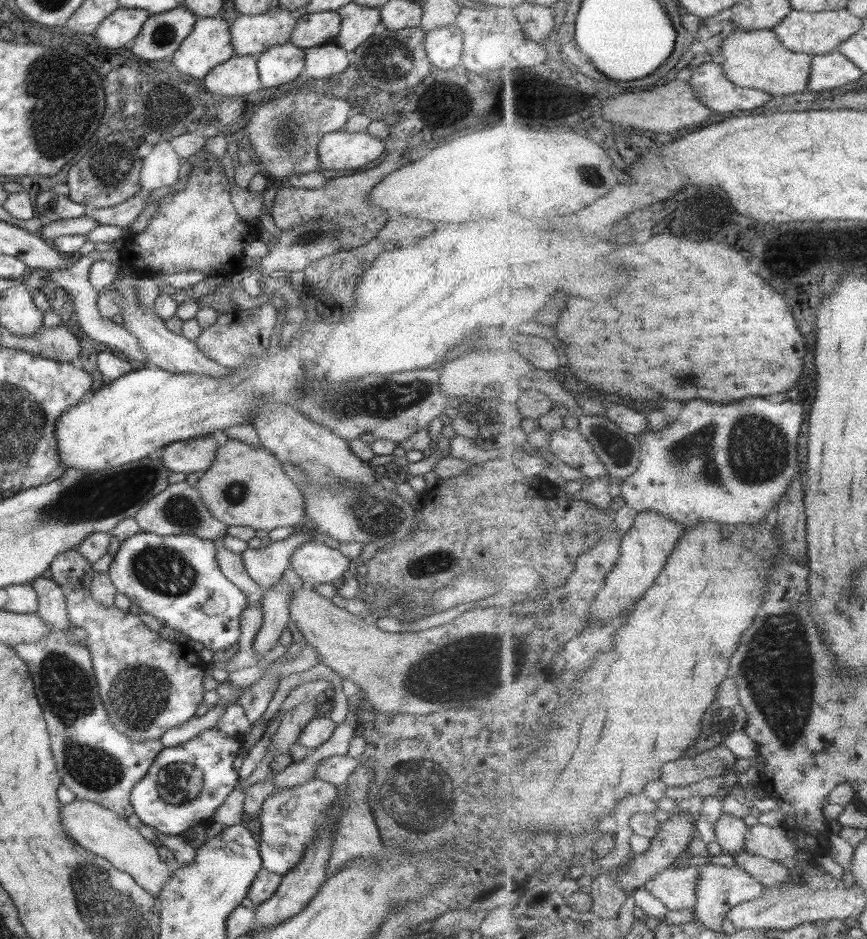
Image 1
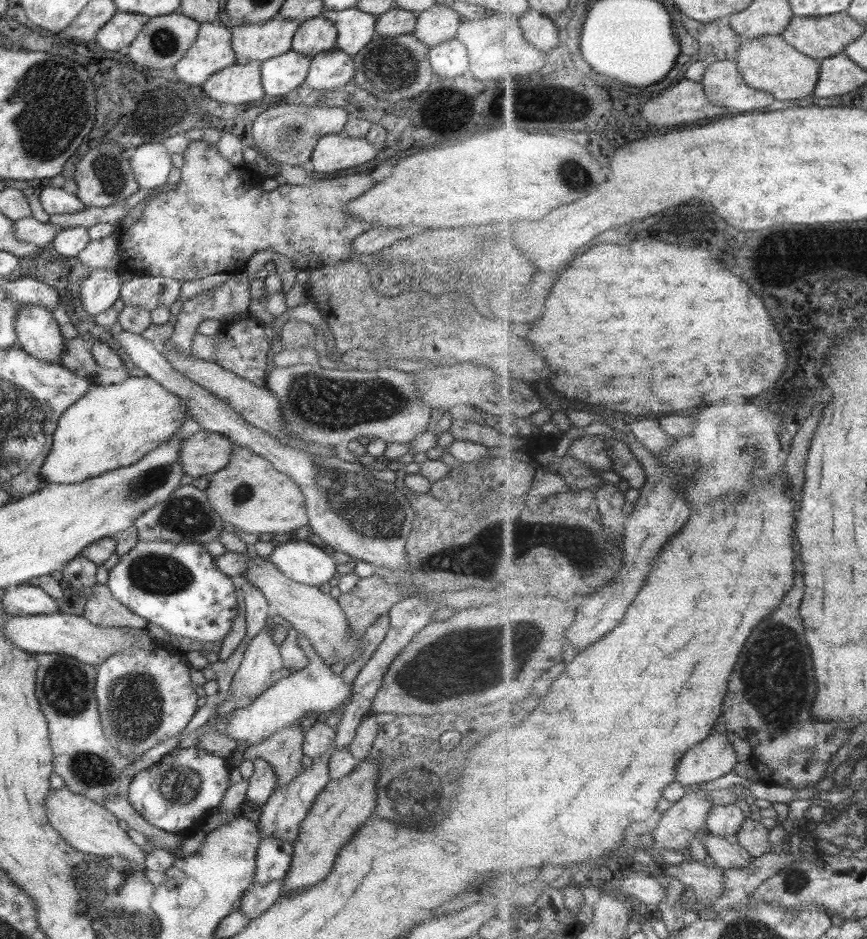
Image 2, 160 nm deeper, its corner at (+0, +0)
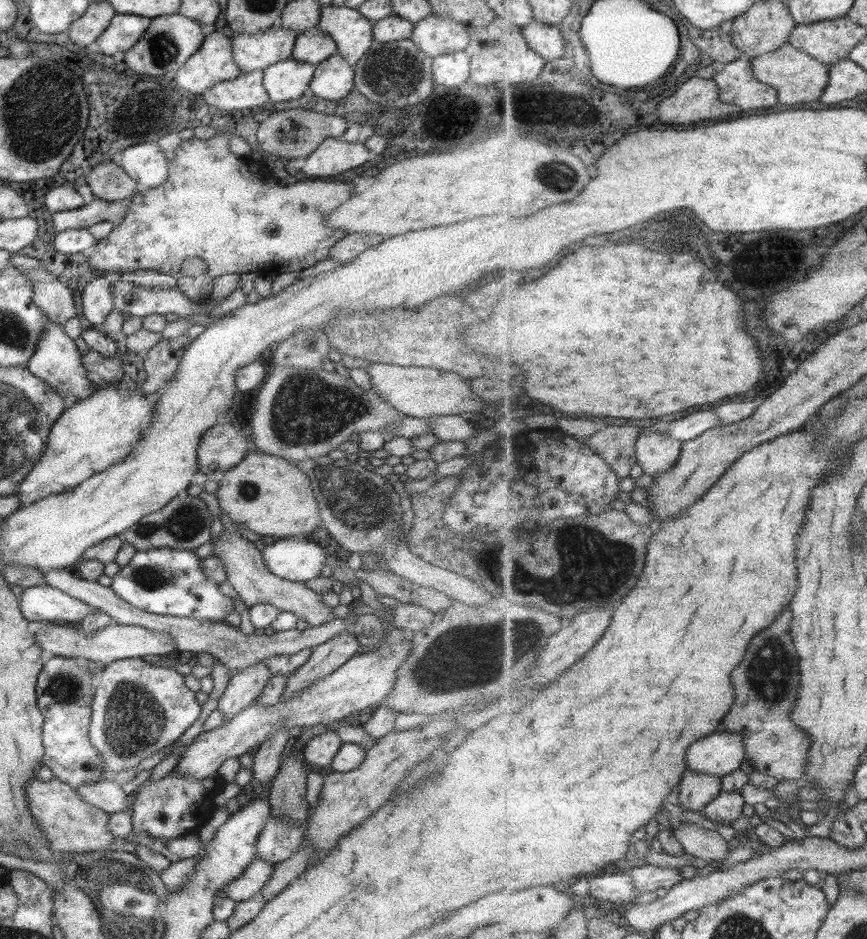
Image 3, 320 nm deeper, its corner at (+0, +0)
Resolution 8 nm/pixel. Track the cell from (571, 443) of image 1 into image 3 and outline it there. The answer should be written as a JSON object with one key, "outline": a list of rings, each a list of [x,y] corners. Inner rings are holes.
{"outline":[[[609,425],[601,427],[586,441],[608,462],[609,468],[615,474],[620,478],[627,478],[631,468],[638,462],[636,444],[641,433],[641,427]]]}

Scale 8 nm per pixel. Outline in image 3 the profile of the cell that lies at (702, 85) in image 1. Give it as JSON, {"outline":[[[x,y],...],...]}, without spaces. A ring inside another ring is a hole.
{"outline":[[[745,56],[723,66],[713,78],[721,100],[744,110],[763,109],[780,104],[777,89],[761,82],[753,72],[751,58]]]}

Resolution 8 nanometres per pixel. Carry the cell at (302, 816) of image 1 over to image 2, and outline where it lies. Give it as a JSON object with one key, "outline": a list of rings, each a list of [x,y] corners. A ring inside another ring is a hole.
{"outline":[[[260,836],[250,884],[265,886],[268,882],[282,880],[289,868],[291,853],[292,845],[288,842],[278,842],[272,836]]]}

